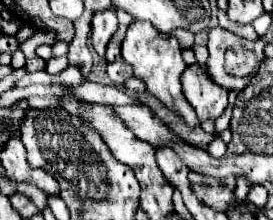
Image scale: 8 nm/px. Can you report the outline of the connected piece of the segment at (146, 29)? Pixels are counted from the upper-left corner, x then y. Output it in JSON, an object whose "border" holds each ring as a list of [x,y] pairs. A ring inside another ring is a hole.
{"border":[[[133,21],[129,25],[129,31],[123,39],[121,45],[121,57],[125,63],[129,63],[133,67],[133,75],[143,79],[147,85],[147,91],[151,91],[157,99],[161,99],[169,109],[177,111],[189,127],[197,127],[199,121],[195,117],[193,107],[189,105],[189,101],[185,101],[183,91],[181,91],[181,73],[185,71],[187,63],[181,57],[181,49],[179,49],[179,41],[173,35],[165,35],[161,31],[157,31],[151,23],[145,21]]]}

